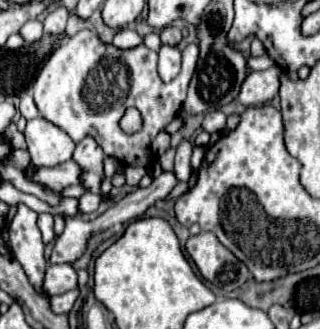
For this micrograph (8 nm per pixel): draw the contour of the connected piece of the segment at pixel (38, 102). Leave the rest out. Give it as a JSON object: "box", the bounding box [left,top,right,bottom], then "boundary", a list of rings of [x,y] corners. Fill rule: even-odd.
{"box":[33,30,199,168],"boundary":[[[79,30],[75,36],[67,38],[41,68],[33,84],[35,106],[45,120],[67,132],[75,144],[85,136],[93,136],[105,156],[127,166],[149,168],[153,164],[151,142],[157,132],[179,114],[197,60],[199,48],[197,44],[189,44],[183,50],[183,68],[179,76],[171,82],[163,82],[157,74],[157,54],[145,44],[119,50],[113,44],[103,44],[93,30]],[[127,108],[137,108],[141,112],[143,124],[135,134],[125,134],[119,126]]]}

